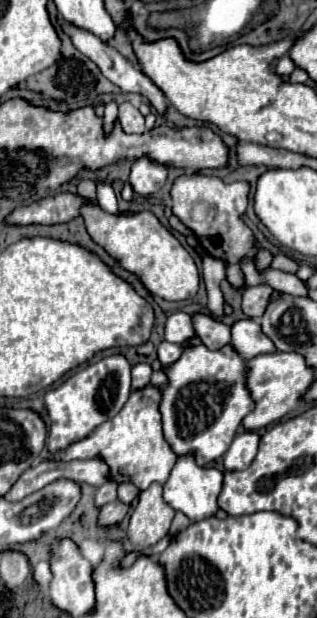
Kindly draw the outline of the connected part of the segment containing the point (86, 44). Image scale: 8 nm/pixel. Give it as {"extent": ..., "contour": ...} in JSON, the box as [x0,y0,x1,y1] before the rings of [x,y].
{"extent":[62,24,166,114],"contour":[[[64,24],[62,26],[66,28],[66,32],[70,34],[74,46],[86,54],[90,60],[96,62],[96,66],[102,70],[102,74],[114,82],[122,92],[136,92],[136,94],[142,94],[150,100],[150,104],[160,112],[164,114],[166,110],[166,100],[164,100],[164,94],[156,88],[156,84],[142,74],[140,68],[132,66],[120,52],[116,52],[112,46],[108,44],[102,44],[94,34],[86,32],[86,30],[78,30],[70,24]]]}

